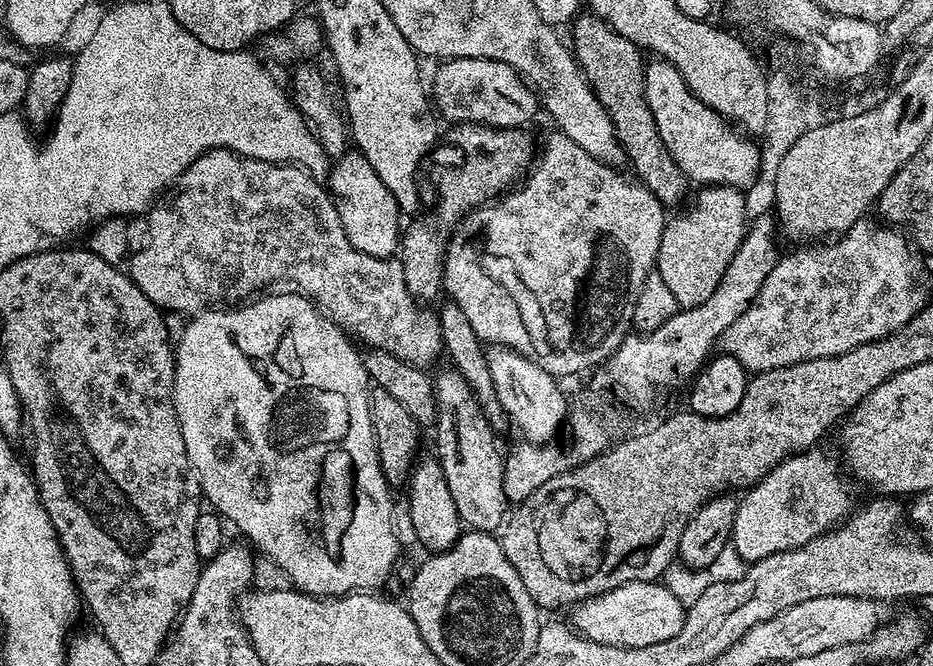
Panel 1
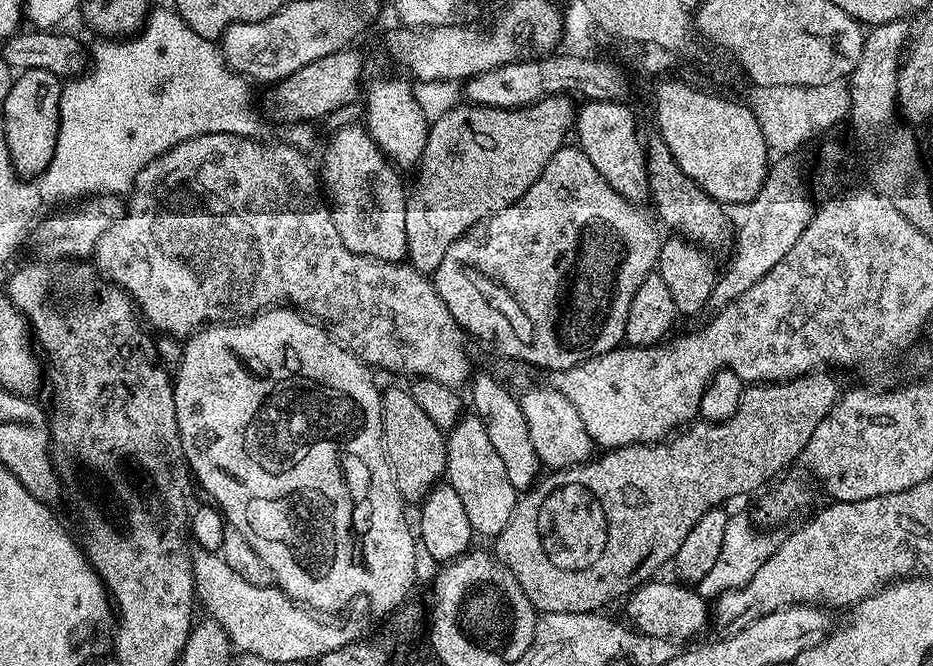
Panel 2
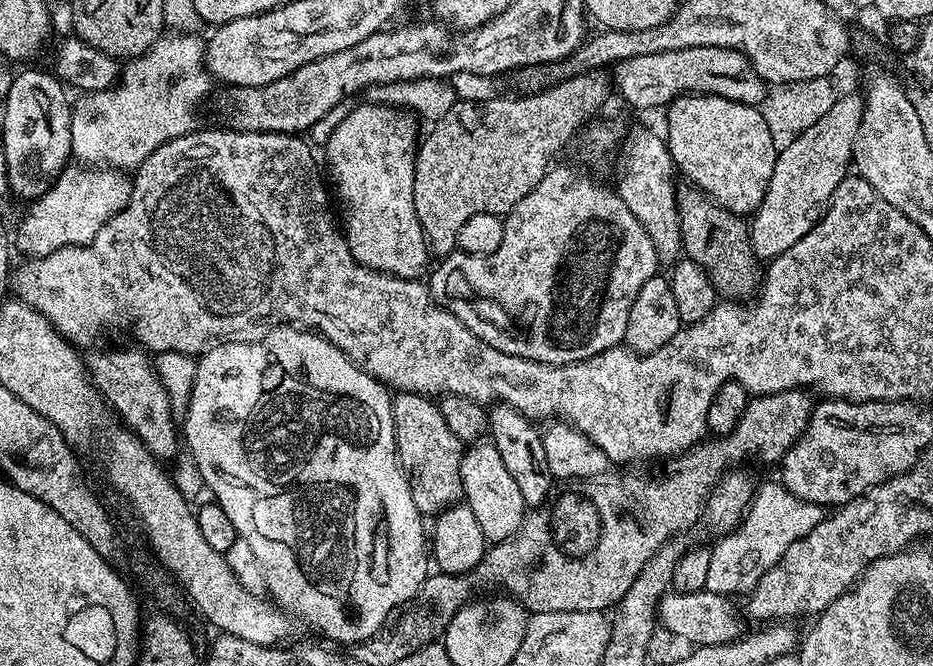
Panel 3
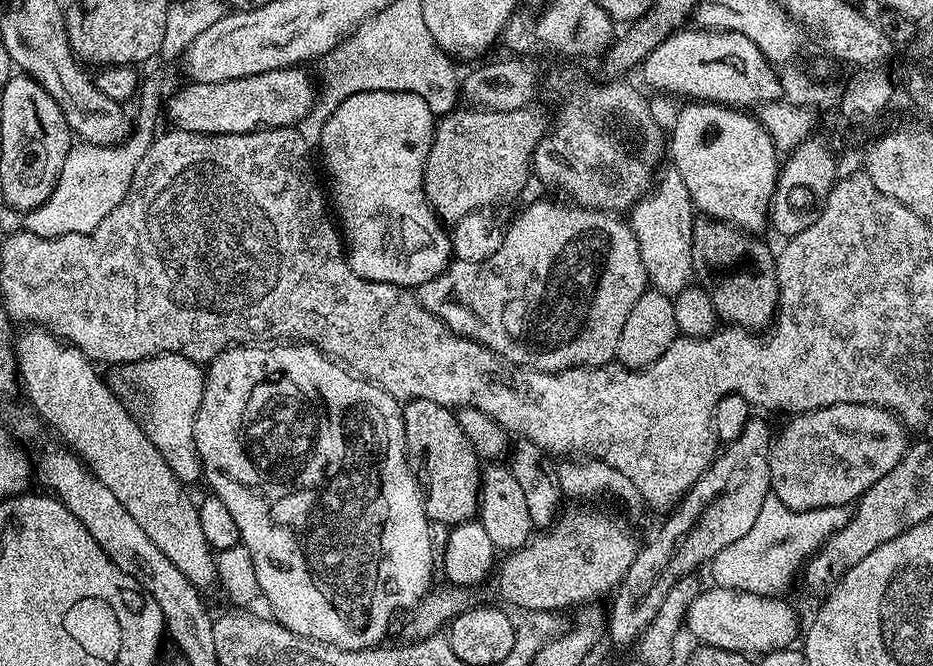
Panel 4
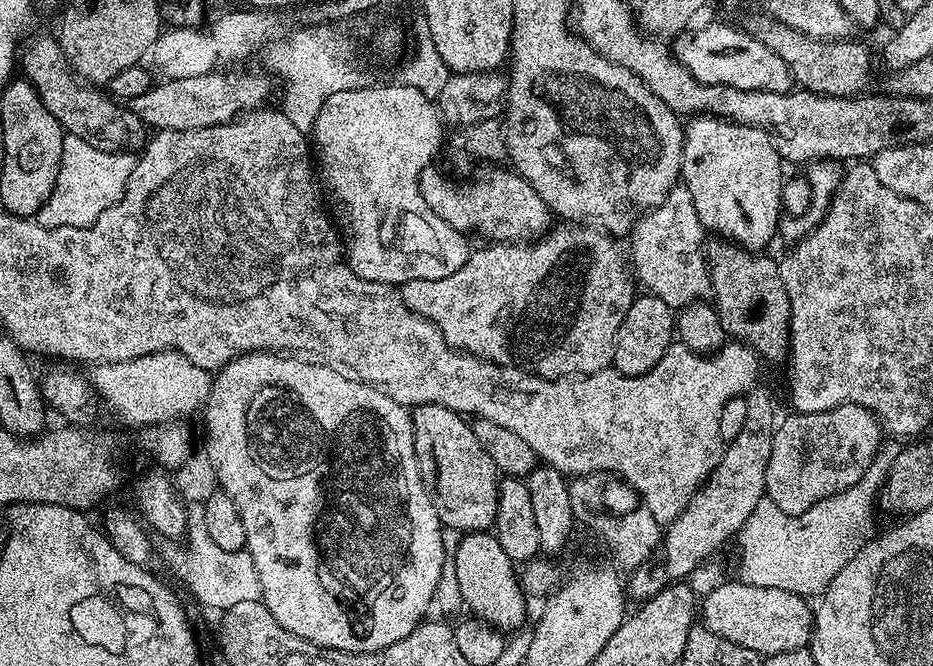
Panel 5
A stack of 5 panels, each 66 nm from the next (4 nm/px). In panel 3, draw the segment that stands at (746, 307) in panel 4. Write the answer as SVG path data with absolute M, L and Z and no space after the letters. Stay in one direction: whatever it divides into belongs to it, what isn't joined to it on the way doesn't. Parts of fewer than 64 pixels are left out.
M695 186L677 187L676 209L680 215L683 255L702 266L716 288L717 297L728 302L744 302L755 297L762 283L762 261L752 249L752 233L745 217L717 204Z

